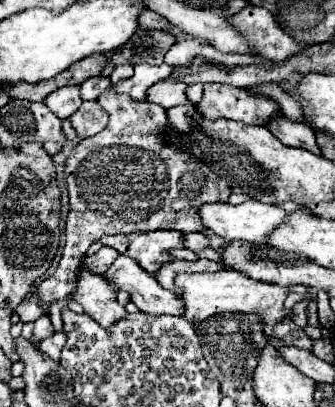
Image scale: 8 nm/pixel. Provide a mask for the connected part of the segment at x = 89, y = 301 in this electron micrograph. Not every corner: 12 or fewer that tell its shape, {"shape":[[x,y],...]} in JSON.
{"shape":[[81,268],[73,300],[101,326],[127,316],[103,276]]}

